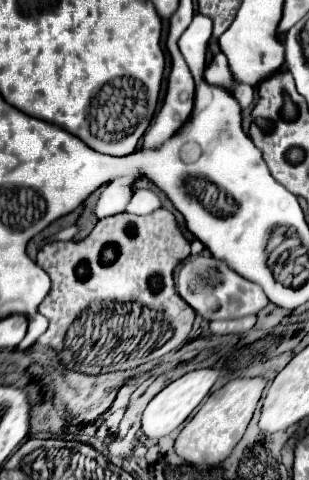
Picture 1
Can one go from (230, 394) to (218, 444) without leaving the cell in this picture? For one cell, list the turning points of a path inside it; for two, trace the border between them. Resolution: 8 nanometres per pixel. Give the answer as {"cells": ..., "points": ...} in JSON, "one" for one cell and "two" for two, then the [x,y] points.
{"cells":"one","points":[[221,419]]}

